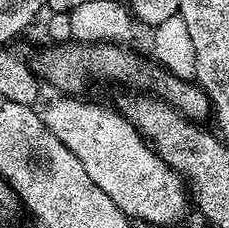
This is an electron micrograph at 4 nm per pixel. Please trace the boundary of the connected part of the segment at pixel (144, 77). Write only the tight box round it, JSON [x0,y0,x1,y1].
[35,40,211,120]

